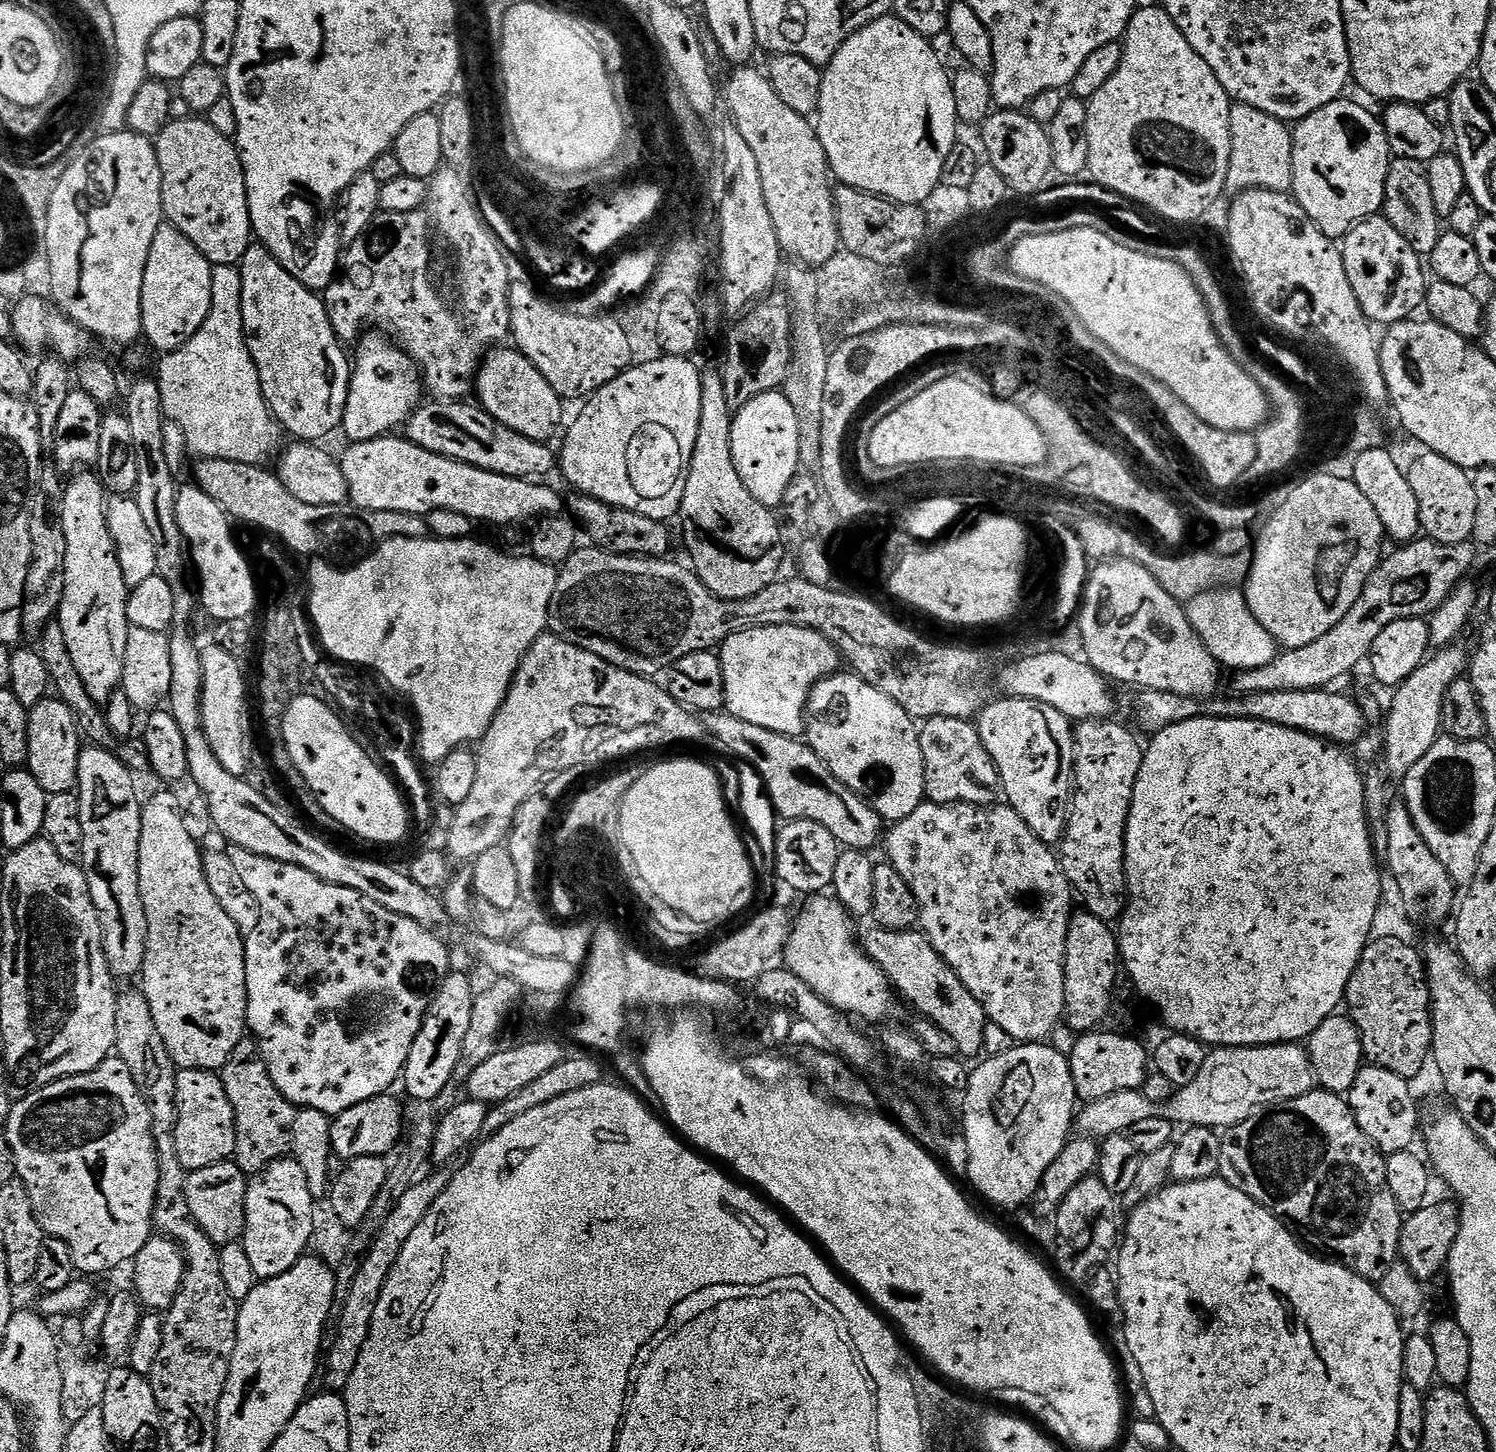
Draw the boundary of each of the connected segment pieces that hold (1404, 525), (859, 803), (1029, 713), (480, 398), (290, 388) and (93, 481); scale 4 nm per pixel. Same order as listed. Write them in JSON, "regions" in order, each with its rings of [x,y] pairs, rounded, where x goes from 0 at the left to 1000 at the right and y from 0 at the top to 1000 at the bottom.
{"regions":[[[[916,309],[913,311],[909,312],[908,314],[906,314],[904,316],[904,320],[905,320],[904,322],[904,325],[902,325],[902,329],[906,332],[906,333],[908,335],[908,337],[910,339],[910,340],[913,341],[913,343],[915,344],[916,347],[918,348],[918,351],[921,353],[922,359],[924,360],[924,362],[925,364],[926,368],[930,373],[930,371],[933,372],[932,374],[934,375],[939,375],[939,374],[943,374],[945,372],[947,371],[949,370],[949,368],[950,367],[950,363],[949,363],[949,357],[948,357],[948,343],[945,341],[945,337],[943,337],[942,331],[941,329],[941,326],[938,324],[938,322],[936,322],[934,321],[932,315],[928,312],[928,309]]],[[[486,489],[470,491],[469,498],[474,508],[481,510],[485,517],[497,523],[495,525],[502,528],[510,536],[519,563],[525,565],[547,566],[547,569],[552,569],[552,572],[555,572],[555,574],[557,574],[559,579],[565,585],[583,585],[588,579],[589,581],[592,565],[576,548],[571,547],[571,544],[560,539],[552,525],[549,525],[549,522],[547,522],[547,519],[544,519],[543,514],[537,509],[504,500],[504,497],[491,494]]],[[[668,481],[658,484],[654,491],[655,508],[664,522],[664,528],[668,534],[668,541],[670,550],[674,556],[677,556],[691,572],[695,579],[701,583],[708,582],[711,578],[711,570],[714,568],[714,554],[715,546],[718,542],[717,527],[718,525],[718,499],[705,486],[699,486],[693,482],[680,482],[678,481]]],[[[332,238],[321,249],[321,256],[317,262],[317,273],[321,280],[336,291],[336,293],[341,293],[341,296],[355,303],[364,304],[368,304],[378,280],[368,263],[365,263],[361,256],[342,238]]],[[[171,167],[166,171],[164,175],[160,180],[160,186],[162,189],[162,219],[162,229],[165,236],[165,240],[167,241],[168,246],[170,247],[170,251],[172,252],[173,263],[175,266],[176,274],[179,281],[182,284],[182,287],[187,293],[193,298],[196,300],[195,302],[203,305],[215,304],[218,300],[221,300],[224,295],[225,297],[229,293],[231,278],[233,276],[233,263],[235,262],[235,249],[229,241],[229,236],[223,230],[223,226],[221,222],[220,217],[218,216],[218,212],[216,206],[211,201],[202,197],[196,189],[188,183],[184,178],[176,169]]],[[[54,324],[42,334],[39,355],[44,369],[44,382],[43,411],[39,421],[39,429],[57,477],[65,483],[72,483],[81,473],[87,432],[84,423],[87,406],[82,398],[82,390],[79,390],[76,371],[74,371],[71,360],[72,351],[70,335],[64,324]]]]}

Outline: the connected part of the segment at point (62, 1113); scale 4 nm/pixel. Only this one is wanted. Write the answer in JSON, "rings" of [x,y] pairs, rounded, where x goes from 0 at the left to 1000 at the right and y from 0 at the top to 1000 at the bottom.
{"rings":[[[73,729],[63,737],[51,741],[45,741],[31,747],[30,749],[25,749],[10,758],[4,778],[4,784],[7,792],[9,792],[11,809],[17,817],[17,822],[20,822],[20,831],[23,831],[23,839],[28,844],[28,847],[33,851],[38,851],[44,858],[47,858],[47,864],[49,866],[51,877],[59,880],[64,880],[66,876],[75,876],[77,873],[85,871],[91,867],[92,861],[98,858],[98,855],[103,850],[102,834],[104,832],[104,817],[106,817],[106,798],[104,797],[104,784],[102,782],[100,775],[100,764],[98,764],[98,759],[90,748],[90,742],[87,742],[87,737],[84,737],[84,731],[79,729]]]}

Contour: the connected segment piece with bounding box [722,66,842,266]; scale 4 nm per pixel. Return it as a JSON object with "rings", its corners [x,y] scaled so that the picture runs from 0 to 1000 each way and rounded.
{"rings":[[[495,45],[491,48],[492,50],[487,55],[487,59],[483,59],[483,66],[487,68],[487,74],[489,76],[488,80],[489,85],[492,86],[493,90],[496,92],[496,95],[499,95],[499,98],[501,100],[501,103],[504,103],[504,109],[507,109],[507,120],[509,120],[509,134],[512,134],[512,145],[515,153],[517,153],[517,161],[520,161],[520,167],[521,167],[522,174],[525,177],[530,176],[531,180],[537,183],[549,183],[554,180],[555,178],[563,170],[561,167],[561,159],[560,158],[560,153],[559,152],[559,138],[557,137],[557,127],[553,127],[554,114],[552,109],[552,103],[549,103],[549,98],[545,94],[545,89],[538,81],[531,79],[531,76],[528,76],[528,73],[525,73],[525,70],[523,70],[523,67],[520,67],[520,65],[517,65],[517,59],[514,56],[513,52],[510,49],[508,50],[505,45]]]}

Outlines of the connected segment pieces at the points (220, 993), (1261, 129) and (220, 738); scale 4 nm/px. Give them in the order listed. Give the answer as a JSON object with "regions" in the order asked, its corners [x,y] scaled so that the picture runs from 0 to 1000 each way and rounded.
{"regions":[[[[107,545],[99,552],[97,550],[94,557],[94,565],[92,607],[99,638],[95,683],[98,690],[100,690],[100,698],[103,698],[106,712],[108,712],[108,718],[111,718],[111,723],[118,736],[146,737],[154,729],[156,720],[164,716],[166,707],[164,645],[160,645],[156,633],[148,627],[138,610],[135,585],[131,582],[128,572],[123,568],[120,552],[112,545]]],[[[824,71],[822,76],[824,103],[822,117],[820,120],[820,130],[828,134],[837,129],[846,132],[864,132],[865,114],[864,114],[864,89],[860,85],[835,72]]],[[[144,445],[134,448],[135,453],[135,500],[143,522],[154,533],[165,535],[166,523],[168,521],[168,493],[166,491],[166,474],[163,472],[161,455]]]]}

